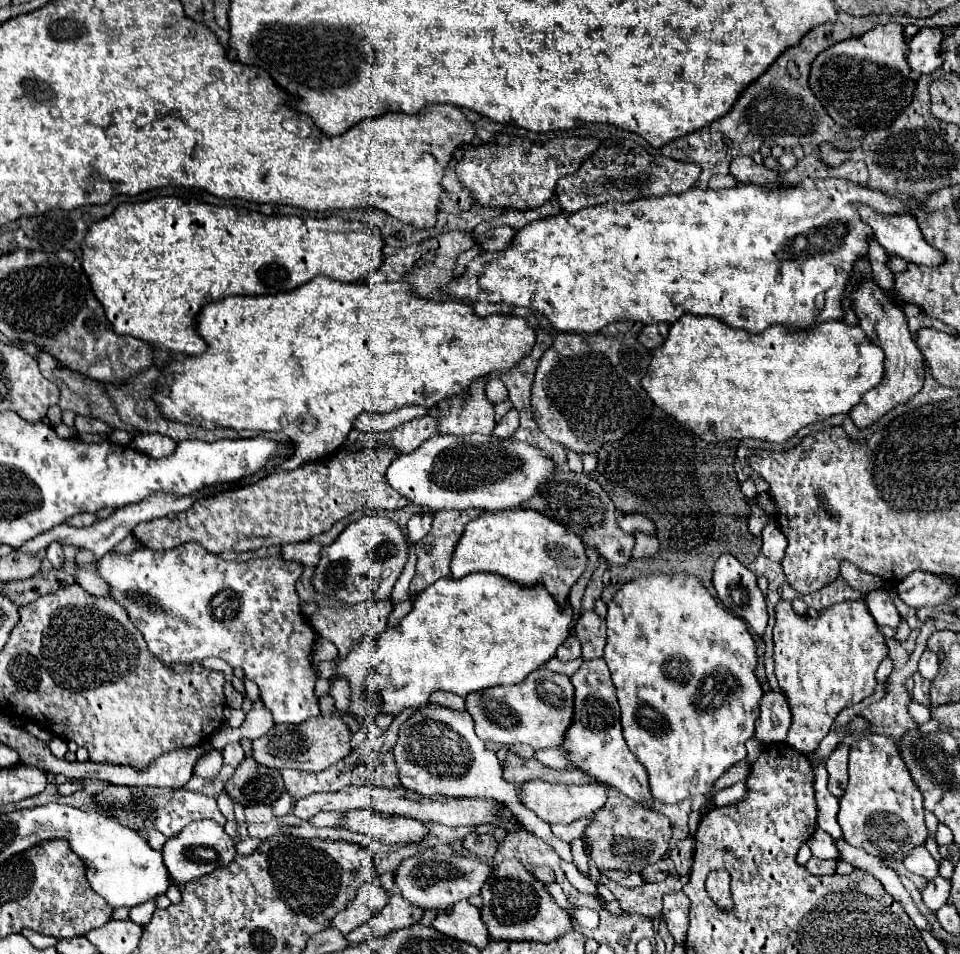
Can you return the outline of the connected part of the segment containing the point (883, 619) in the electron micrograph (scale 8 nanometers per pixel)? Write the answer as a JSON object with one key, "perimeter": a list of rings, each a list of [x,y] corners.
{"perimeter":[[[888,586],[872,590],[866,596],[866,604],[868,604],[868,610],[874,616],[874,620],[876,620],[878,626],[890,626],[890,628],[898,626],[900,614],[898,614],[898,610],[894,606],[892,590]]]}

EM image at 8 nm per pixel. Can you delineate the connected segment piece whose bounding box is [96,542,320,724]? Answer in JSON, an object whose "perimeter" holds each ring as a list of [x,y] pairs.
{"perimeter":[[[186,542],[178,548],[172,548],[172,550],[162,550],[162,552],[156,552],[156,550],[148,550],[148,548],[136,548],[134,552],[128,552],[128,554],[116,554],[116,552],[110,552],[106,556],[102,556],[98,562],[96,562],[96,572],[100,574],[100,578],[108,584],[110,588],[110,598],[114,598],[128,614],[128,618],[132,620],[132,624],[140,630],[140,634],[144,636],[146,644],[148,644],[148,650],[164,664],[164,666],[174,666],[174,664],[200,664],[202,660],[210,658],[210,656],[216,656],[216,658],[222,658],[224,662],[228,662],[232,668],[242,668],[246,678],[256,682],[256,686],[260,688],[260,698],[262,702],[268,706],[268,710],[272,712],[274,716],[274,722],[276,724],[300,724],[304,720],[308,720],[310,716],[318,714],[318,696],[314,692],[314,684],[318,680],[316,676],[316,670],[312,666],[312,650],[314,650],[314,644],[318,640],[318,634],[316,630],[310,626],[308,618],[304,618],[300,614],[300,598],[296,594],[296,580],[300,578],[304,566],[300,562],[294,562],[294,560],[284,560],[280,554],[276,556],[268,556],[268,558],[256,558],[256,560],[250,560],[250,562],[228,562],[228,560],[222,560],[220,556],[204,550],[200,544],[196,542]]]}

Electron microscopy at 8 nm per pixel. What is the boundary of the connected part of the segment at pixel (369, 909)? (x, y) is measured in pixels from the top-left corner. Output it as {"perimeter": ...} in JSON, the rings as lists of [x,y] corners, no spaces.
{"perimeter":[[[370,880],[364,886],[360,886],[356,898],[350,900],[346,910],[336,914],[336,918],[332,920],[332,926],[338,928],[342,934],[348,934],[354,928],[362,926],[364,922],[368,922],[378,910],[386,906],[388,900],[390,900],[390,894],[376,880]]]}

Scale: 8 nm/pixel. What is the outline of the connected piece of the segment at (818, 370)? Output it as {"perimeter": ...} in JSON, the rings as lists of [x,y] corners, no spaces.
{"perimeter":[[[684,316],[678,322],[674,322],[670,326],[670,334],[664,340],[664,344],[656,350],[652,350],[650,356],[650,366],[646,376],[640,380],[640,386],[648,392],[648,396],[652,398],[654,406],[658,406],[660,410],[664,410],[668,416],[676,418],[680,424],[688,426],[696,436],[700,436],[704,442],[720,442],[720,440],[766,440],[766,442],[774,442],[774,444],[784,444],[788,442],[800,428],[814,424],[814,422],[822,422],[828,416],[834,414],[848,414],[850,408],[854,404],[860,402],[862,394],[872,390],[874,386],[878,386],[878,382],[882,380],[884,374],[884,352],[874,346],[872,342],[868,342],[864,330],[860,330],[860,326],[846,326],[842,320],[831,320],[824,322],[808,330],[788,330],[788,326],[770,326],[768,330],[760,332],[760,334],[752,334],[748,330],[732,330],[730,326],[724,326],[720,320],[716,318],[696,318],[696,316]]]}

